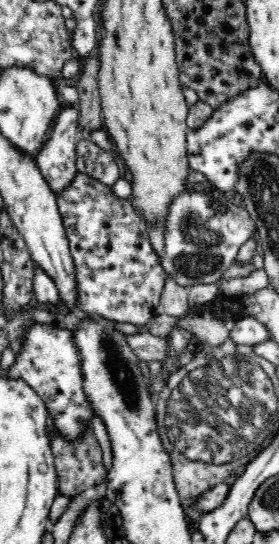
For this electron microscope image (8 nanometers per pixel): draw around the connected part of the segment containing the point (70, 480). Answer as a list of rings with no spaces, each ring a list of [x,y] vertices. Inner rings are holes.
[[[50,424],[48,434],[50,434],[51,449],[53,451],[55,470],[57,473],[58,496],[63,495],[64,497],[71,498],[92,484],[100,480],[106,480],[106,473],[102,463],[102,450],[100,449],[100,444],[98,444],[96,438],[92,435],[91,424],[82,433],[82,437],[78,441],[74,441],[74,443],[63,439],[52,427],[53,424]]]

